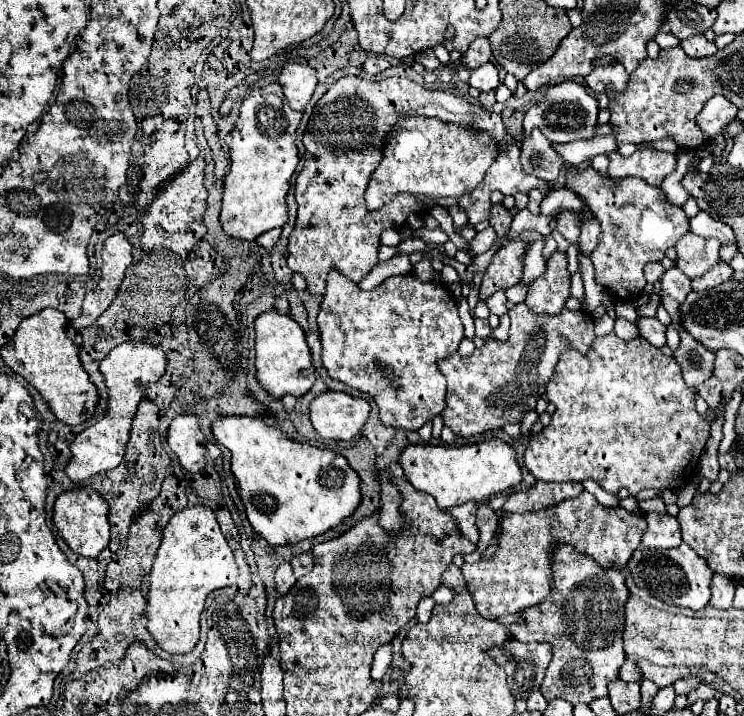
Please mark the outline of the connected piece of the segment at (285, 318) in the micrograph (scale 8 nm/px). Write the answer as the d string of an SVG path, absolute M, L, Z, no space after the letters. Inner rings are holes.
M267 311L255 319L255 351L255 377L273 399L281 399L283 395L301 397L313 387L315 367L311 363L311 351L305 343L303 329L289 315Z

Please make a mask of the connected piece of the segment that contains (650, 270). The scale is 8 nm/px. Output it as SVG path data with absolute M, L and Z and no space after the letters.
M647 263L643 271L645 271L645 279L647 279L647 283L657 283L659 277L661 277L661 273L663 273L665 269L663 269L661 263Z

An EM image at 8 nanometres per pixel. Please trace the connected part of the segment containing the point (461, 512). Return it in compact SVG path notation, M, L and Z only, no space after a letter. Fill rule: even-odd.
M467 501L463 505L457 505L457 507L449 509L449 513L457 519L457 525L459 525L461 533L465 537L469 537L469 541L479 539L479 529L475 525L475 513L477 513L477 503L475 501Z

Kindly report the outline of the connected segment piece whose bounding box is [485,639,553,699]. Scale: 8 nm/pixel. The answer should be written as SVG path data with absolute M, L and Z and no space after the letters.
M515 639L505 641L501 647L497 645L489 649L485 655L503 667L507 673L509 689L517 699L527 699L533 689L541 687L541 681L553 657L549 645L519 643Z

